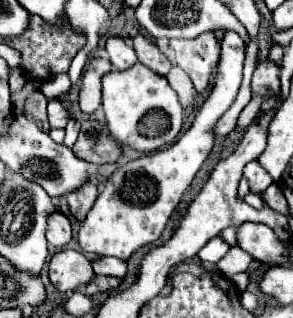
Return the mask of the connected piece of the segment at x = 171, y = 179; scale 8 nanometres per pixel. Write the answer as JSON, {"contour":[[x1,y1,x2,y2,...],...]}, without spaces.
{"contour":[[224,32,220,44,220,62,212,78,212,90,202,104,192,126,166,150,142,154,136,160,122,162,120,168,106,180,100,198,96,198,86,220,78,230,78,242,84,252,96,256,114,256,128,260,138,248,156,242,172,212,180,204,186,188,192,184,202,162,214,148,214,126,220,116,236,100,241,86,245,60,245,44,236,32]]}

